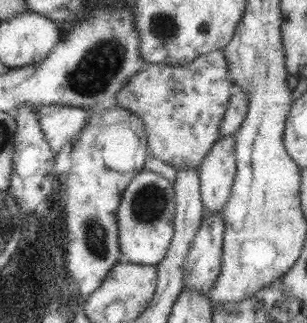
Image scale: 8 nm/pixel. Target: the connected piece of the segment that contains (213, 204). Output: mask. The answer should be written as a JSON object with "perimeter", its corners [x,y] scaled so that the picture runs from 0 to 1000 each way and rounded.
{"perimeter":[[[762,415],[707,430],[642,529],[664,650],[723,656],[752,601],[769,529]]]}

